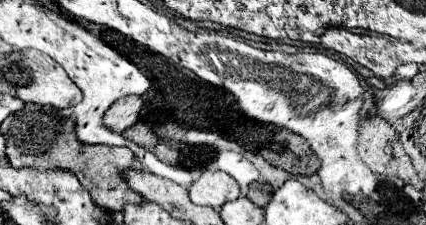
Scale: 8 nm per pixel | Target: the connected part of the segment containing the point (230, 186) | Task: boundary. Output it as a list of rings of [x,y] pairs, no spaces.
[[[203,171],[203,175],[189,187],[189,197],[195,205],[219,209],[223,203],[239,197],[239,185],[223,171]]]

